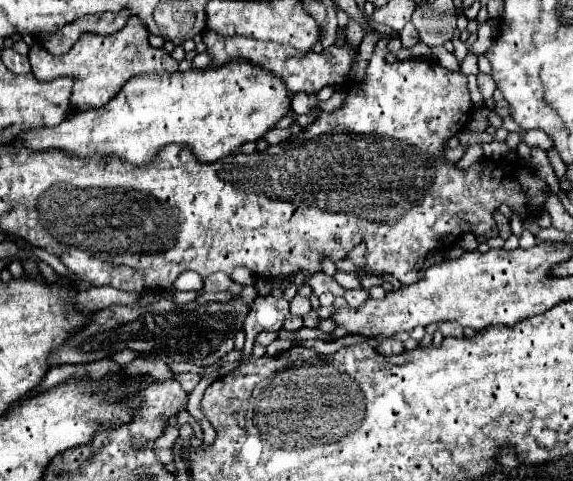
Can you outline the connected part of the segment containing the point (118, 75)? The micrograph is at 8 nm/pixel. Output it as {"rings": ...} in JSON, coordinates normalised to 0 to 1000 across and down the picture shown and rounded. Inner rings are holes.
{"rings":[[[227,35],[227,44],[209,60],[206,69],[195,73],[164,73],[150,69],[140,77],[136,94],[129,94],[115,114],[87,114],[73,94],[56,94],[49,110],[56,152],[66,168],[94,168],[101,160],[126,160],[129,181],[126,181],[126,202],[122,202],[122,222],[133,231],[154,231],[185,218],[206,185],[234,156],[244,152],[279,152],[293,148],[304,152],[311,148],[311,127],[304,143],[304,123],[290,102],[272,102],[258,89],[258,64],[251,60],[248,44],[241,35]]]}

